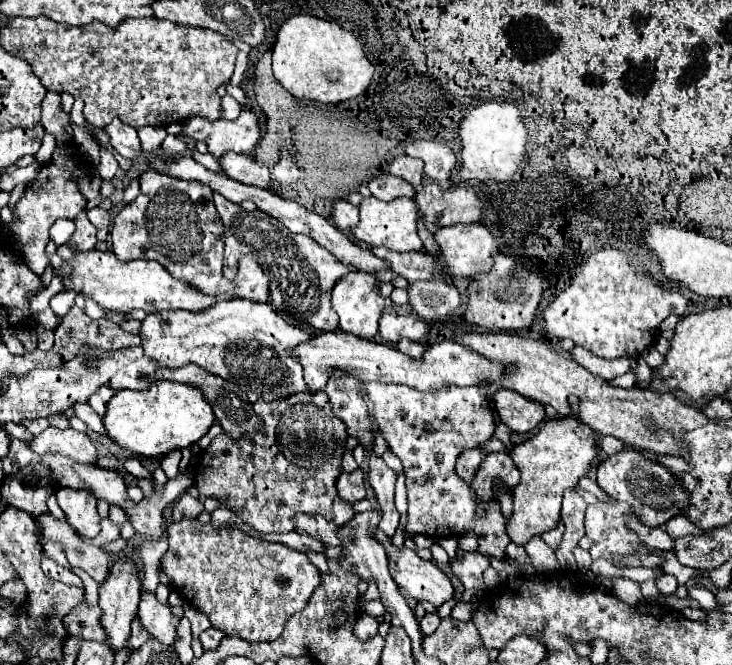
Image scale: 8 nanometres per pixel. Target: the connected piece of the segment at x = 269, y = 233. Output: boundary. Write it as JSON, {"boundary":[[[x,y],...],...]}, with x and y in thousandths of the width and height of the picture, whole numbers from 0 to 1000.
{"boundary":[[[292,289],[292,310],[306,340],[306,415],[311,421],[320,418],[328,385],[344,382],[358,400],[361,412],[369,415],[369,445],[380,466],[391,469],[407,484],[423,487],[426,493],[451,499],[462,496],[462,475],[451,460],[451,439],[464,415],[486,403],[470,400],[448,376],[434,370],[434,364],[418,358],[415,352],[391,346],[385,334],[369,328],[369,322],[358,322],[352,313],[347,319],[336,319],[328,307],[314,304],[298,289]]]}

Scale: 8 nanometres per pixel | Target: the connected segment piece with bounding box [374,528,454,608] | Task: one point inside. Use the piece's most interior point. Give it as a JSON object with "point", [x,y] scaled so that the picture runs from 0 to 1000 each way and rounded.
{"point":[577,872]}

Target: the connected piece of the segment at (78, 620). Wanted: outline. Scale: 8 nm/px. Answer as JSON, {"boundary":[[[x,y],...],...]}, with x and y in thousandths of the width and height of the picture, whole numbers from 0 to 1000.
{"boundary":[[[117,902],[104,911],[90,929],[87,929],[87,938],[90,938],[90,950],[96,959],[115,959],[115,962],[134,962],[139,965],[142,962],[142,947],[137,944],[134,938],[137,932],[137,914],[134,911],[120,911]]]}

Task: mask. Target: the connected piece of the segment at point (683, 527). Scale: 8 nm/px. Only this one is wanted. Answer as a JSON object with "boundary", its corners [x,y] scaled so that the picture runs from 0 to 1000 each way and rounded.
{"boundary":[[[925,774],[915,780],[910,786],[910,798],[914,802],[919,812],[940,803],[948,803],[949,806],[954,806],[959,800],[959,797],[954,794],[951,788],[941,783],[940,779],[934,774]]]}

